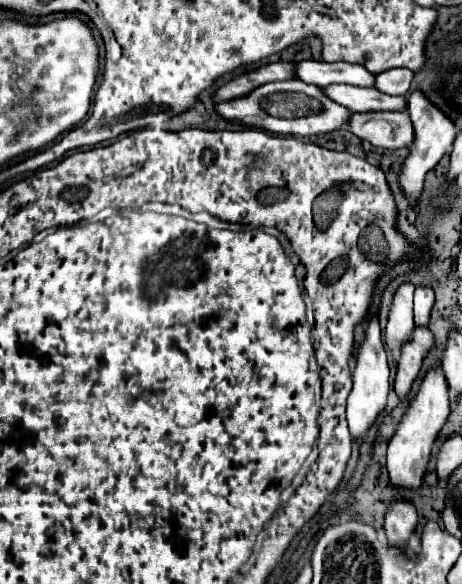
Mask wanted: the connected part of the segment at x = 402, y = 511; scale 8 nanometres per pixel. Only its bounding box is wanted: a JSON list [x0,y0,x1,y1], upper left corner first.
[385,498,417,550]

